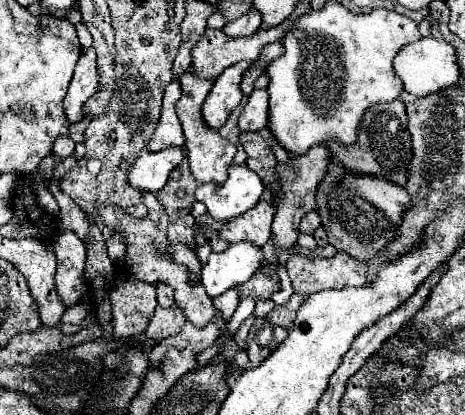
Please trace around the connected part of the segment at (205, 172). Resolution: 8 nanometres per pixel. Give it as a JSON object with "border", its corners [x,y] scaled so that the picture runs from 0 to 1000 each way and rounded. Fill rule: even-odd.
{"border":[[[413,164],[396,178],[383,183],[383,198],[391,207],[391,236],[383,241],[378,251],[378,270],[383,270],[383,284],[391,294],[391,308],[396,308],[396,328],[400,328],[400,371],[404,371],[404,395],[409,395],[409,414],[413,424],[422,429],[422,439],[430,443],[443,443],[443,439],[465,439],[465,443],[477,443],[482,429],[490,424],[490,405],[508,376],[508,352],[486,337],[469,313],[456,313],[439,284],[434,284],[434,246],[443,241],[447,222],[456,217],[456,202],[460,202],[460,188],[456,193],[443,193],[443,188],[430,188]]]}

